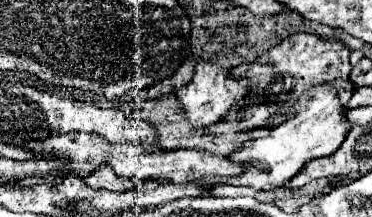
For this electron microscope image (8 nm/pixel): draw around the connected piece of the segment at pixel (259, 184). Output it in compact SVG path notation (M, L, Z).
M321 84L315 86L313 90L305 92L291 108L283 108L281 114L289 116L287 122L281 126L271 128L271 134L267 138L253 140L251 148L243 148L235 154L231 154L231 160L243 160L243 162L261 162L267 166L267 172L249 168L245 176L235 176L235 180L229 180L229 184L238 184L238 186L253 186L257 190L269 190L283 186L291 176L295 176L307 160L313 158L323 158L331 156L347 138L351 130L351 122L347 120L347 106L339 102L337 88L331 84Z

